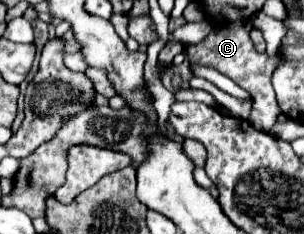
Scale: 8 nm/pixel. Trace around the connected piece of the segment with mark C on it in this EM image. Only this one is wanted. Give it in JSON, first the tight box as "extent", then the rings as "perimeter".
{"extent":[186,19,284,132],"perimeter":[[[250,19],[216,25],[206,35],[204,41],[200,41],[196,45],[186,45],[186,55],[188,55],[188,59],[192,63],[208,65],[208,67],[218,69],[222,75],[230,77],[238,87],[248,91],[252,95],[253,103],[249,117],[250,123],[258,131],[270,132],[272,126],[276,123],[276,117],[282,113],[276,99],[274,87],[272,87],[272,73],[284,59],[280,55],[268,57],[266,53],[258,53],[254,49],[254,43],[252,43],[248,33],[250,33]]]}

